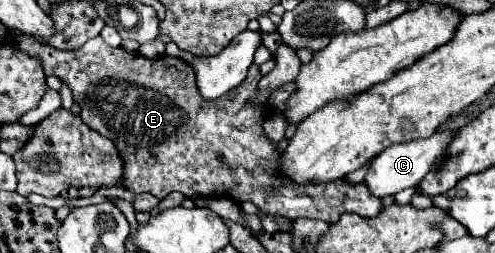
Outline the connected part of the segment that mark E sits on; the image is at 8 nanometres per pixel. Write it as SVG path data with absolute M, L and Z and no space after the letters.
M23 37L19 47L41 59L45 75L59 77L73 91L73 101L81 107L81 121L95 129L99 135L115 141L119 157L123 157L123 187L133 193L151 193L165 199L171 191L181 191L185 197L207 195L207 197L227 197L235 203L253 201L267 215L281 215L289 219L309 217L327 223L339 221L343 213L357 213L361 217L375 217L381 211L381 201L377 201L365 187L365 183L349 185L343 179L333 183L309 183L297 185L287 177L277 173L279 155L277 145L273 145L263 133L265 107L251 105L249 99L257 93L257 83L261 79L259 67L253 63L249 67L249 77L243 85L235 87L235 95L223 95L217 101L203 101L195 85L195 73L189 63L175 57L147 59L139 51L127 51L123 47L111 49L101 37L87 41L77 51L59 51L49 45L39 45L31 37Z

